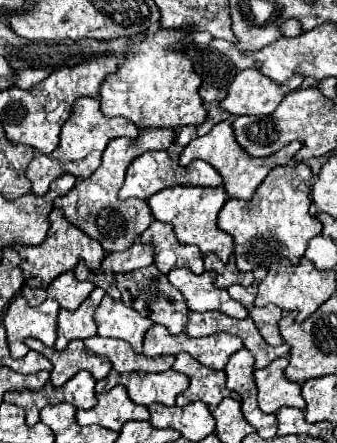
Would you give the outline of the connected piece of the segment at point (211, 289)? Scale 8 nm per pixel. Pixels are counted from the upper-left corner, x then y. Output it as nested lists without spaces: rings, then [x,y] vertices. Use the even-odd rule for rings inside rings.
[[[171,269],[167,273],[169,283],[179,289],[187,301],[187,307],[193,311],[221,311],[235,319],[245,319],[247,309],[229,297],[225,289],[217,289],[213,285],[215,271],[203,271],[201,275],[195,275],[189,269]]]

